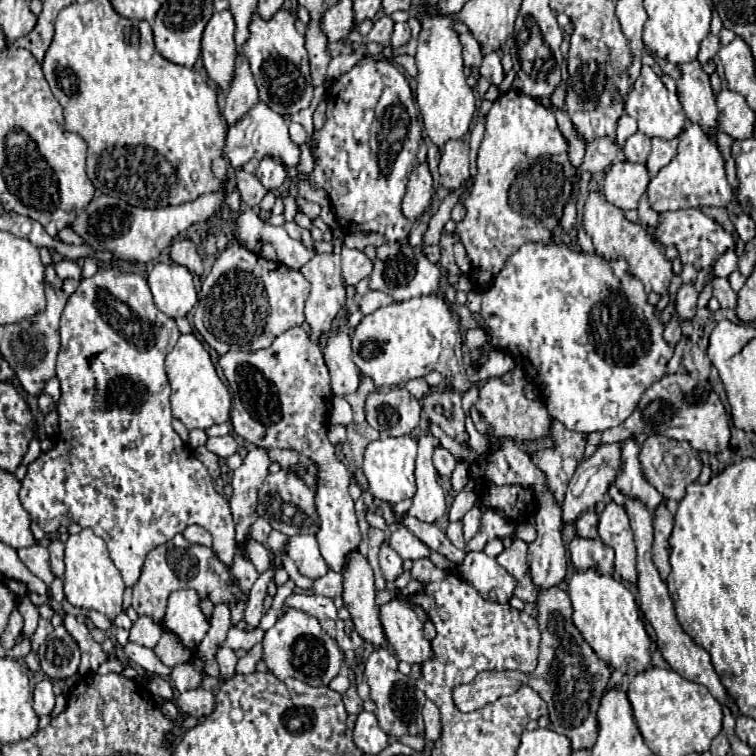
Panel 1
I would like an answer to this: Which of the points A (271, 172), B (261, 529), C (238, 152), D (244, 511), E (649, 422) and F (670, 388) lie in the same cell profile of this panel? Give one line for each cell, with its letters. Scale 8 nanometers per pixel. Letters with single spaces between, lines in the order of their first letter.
A
B
C
D
E F

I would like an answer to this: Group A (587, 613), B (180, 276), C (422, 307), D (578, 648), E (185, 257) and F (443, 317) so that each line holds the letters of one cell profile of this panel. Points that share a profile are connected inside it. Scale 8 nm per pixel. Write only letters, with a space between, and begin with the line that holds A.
A
B
C F
D
E

